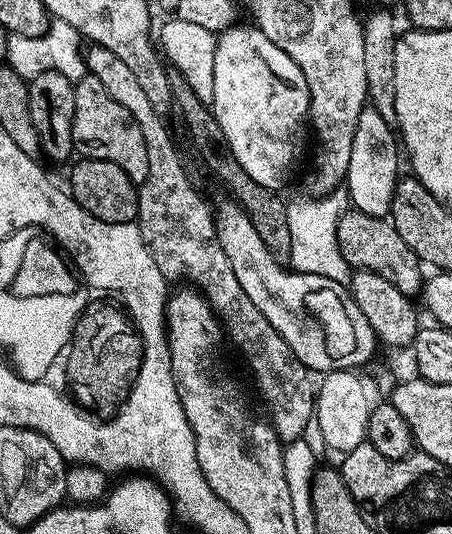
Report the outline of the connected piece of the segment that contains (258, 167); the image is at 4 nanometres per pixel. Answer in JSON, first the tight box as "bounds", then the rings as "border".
{"bounds":[211,26,309,190],"border":[[[231,26],[217,36],[211,111],[239,166],[259,186],[281,190],[305,152],[309,124],[307,78],[303,78],[303,70],[267,34],[255,26],[237,27]]]}

